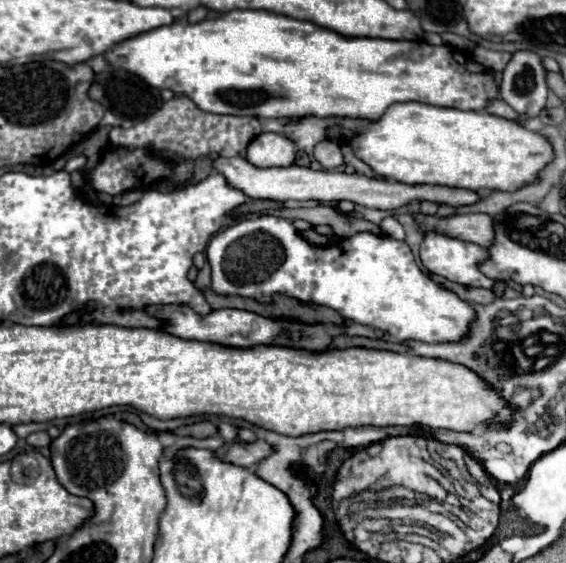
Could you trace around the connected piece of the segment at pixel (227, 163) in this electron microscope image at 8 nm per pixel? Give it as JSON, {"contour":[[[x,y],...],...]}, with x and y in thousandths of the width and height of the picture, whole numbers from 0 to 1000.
{"contour":[[[424,277],[413,281],[382,281],[378,302],[399,313],[403,327],[413,334],[424,334],[442,352],[466,352],[466,355],[558,355],[558,359],[601,359],[618,355],[625,362],[647,366],[647,369],[668,369],[668,373],[703,373],[710,366],[721,366],[724,359],[770,359],[784,366],[830,366],[848,359],[848,345],[834,337],[813,337],[813,334],[792,334],[792,330],[724,330],[700,320],[682,316],[650,316],[643,309],[611,309],[611,306],[555,306],[551,298],[534,295],[509,295],[509,298],[452,298],[442,288],[435,288]]]}

